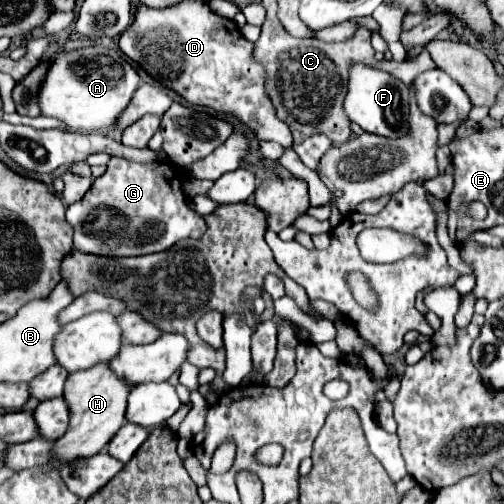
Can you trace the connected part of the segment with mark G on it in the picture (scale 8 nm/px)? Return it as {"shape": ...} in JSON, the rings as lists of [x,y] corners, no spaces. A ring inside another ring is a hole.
{"shape":[[[112,157],[108,163],[108,169],[102,177],[98,177],[92,185],[92,191],[88,191],[84,195],[84,199],[76,201],[74,205],[70,205],[70,209],[66,211],[66,219],[74,225],[74,247],[82,253],[92,253],[92,255],[110,255],[110,257],[136,257],[136,255],[148,255],[148,253],[158,253],[158,251],[166,251],[170,249],[174,243],[178,243],[180,239],[188,239],[188,237],[202,237],[206,231],[206,223],[202,219],[202,215],[198,215],[196,211],[192,211],[184,199],[184,193],[180,189],[180,185],[168,185],[168,165],[166,163],[136,163],[136,161],[128,161],[128,159],[120,159],[120,157]],[[96,209],[116,209],[122,219],[126,221],[126,227],[118,233],[112,235],[90,235],[84,227],[84,223],[90,221],[90,215]],[[144,225],[162,225],[164,233],[158,239],[148,239],[144,237],[140,231]]]}

